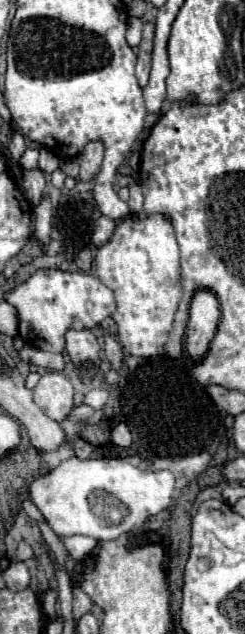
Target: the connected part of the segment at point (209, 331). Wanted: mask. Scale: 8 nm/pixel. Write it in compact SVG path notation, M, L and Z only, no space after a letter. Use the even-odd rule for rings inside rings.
M197 291L191 309L189 309L189 323L187 323L187 337L185 349L193 361L201 361L209 349L209 343L217 331L217 323L221 317L219 301L211 291Z

